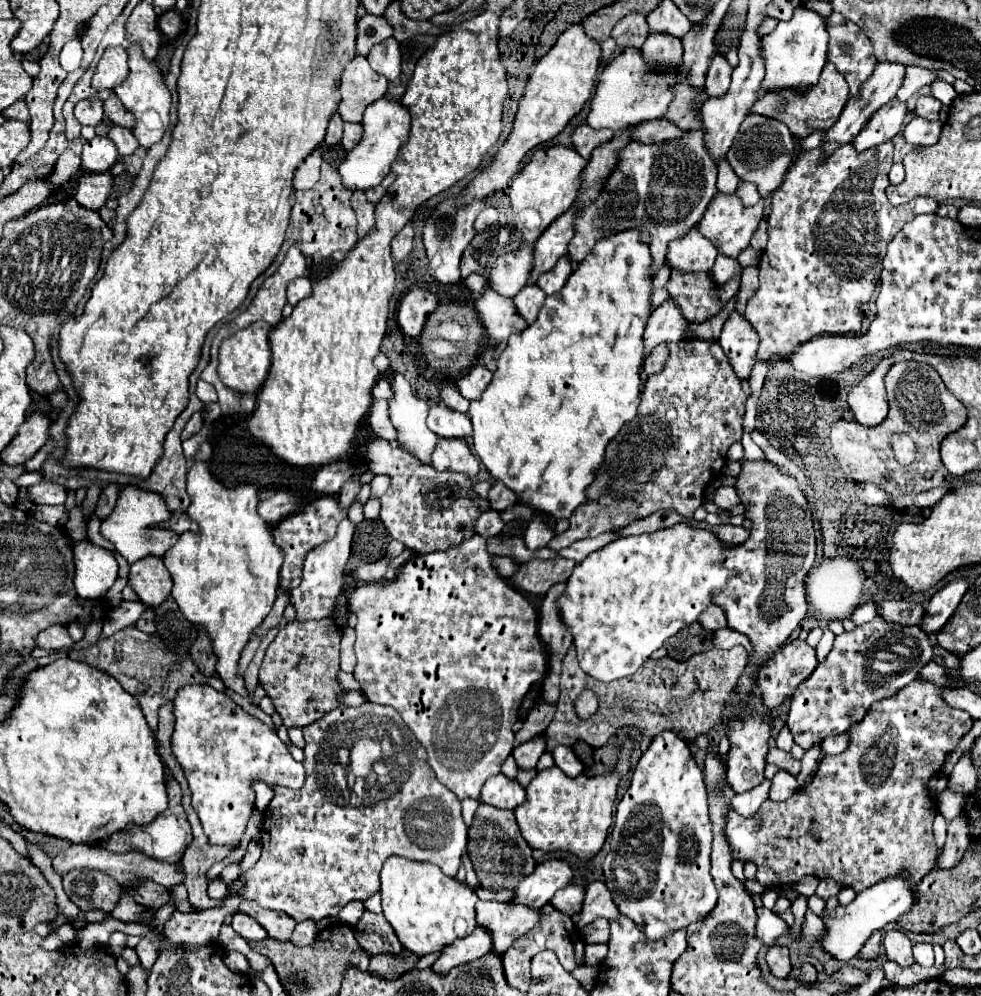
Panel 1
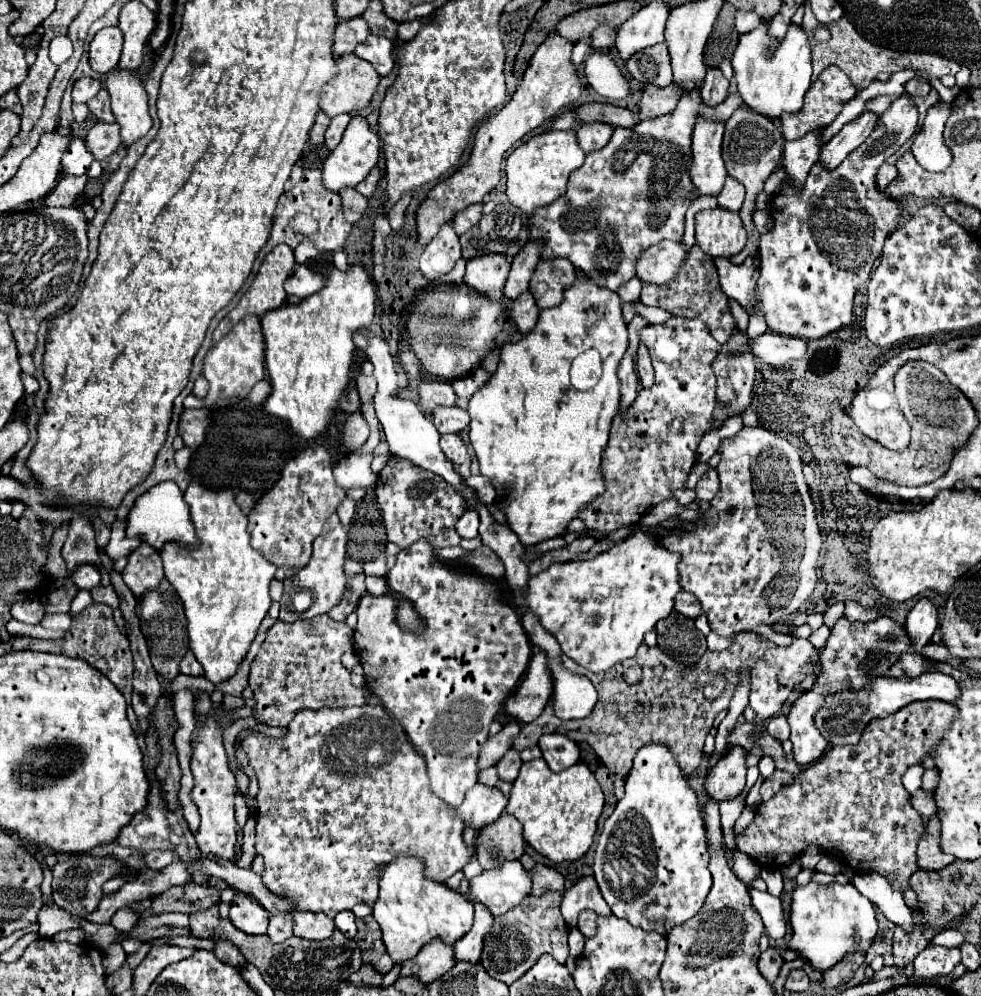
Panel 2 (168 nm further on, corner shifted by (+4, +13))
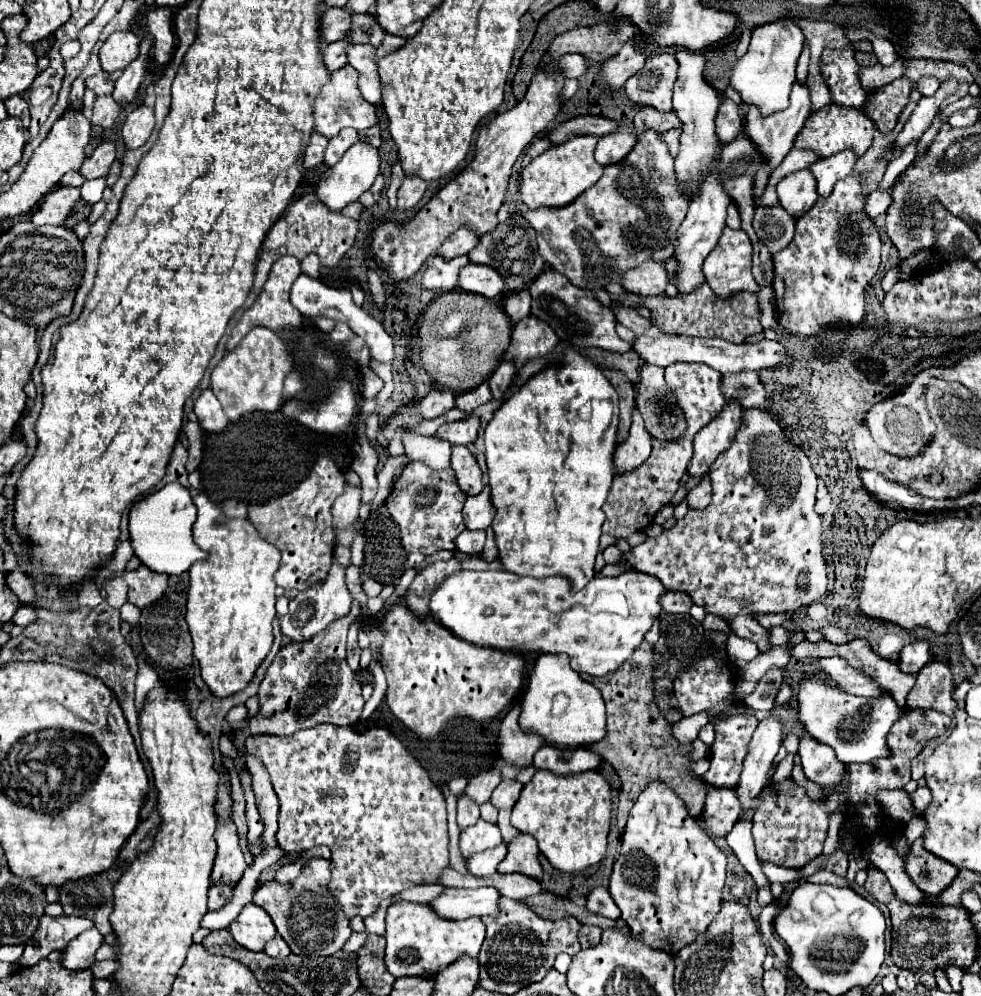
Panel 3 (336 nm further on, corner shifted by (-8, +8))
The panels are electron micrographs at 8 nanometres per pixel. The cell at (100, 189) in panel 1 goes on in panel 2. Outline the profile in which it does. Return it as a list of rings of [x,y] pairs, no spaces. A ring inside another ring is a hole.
[[[64,175],[58,185],[52,189],[52,195],[46,195],[46,205],[50,207],[68,207],[74,205],[80,195],[84,193],[84,187],[88,183],[88,175],[80,175],[80,177],[68,177]]]

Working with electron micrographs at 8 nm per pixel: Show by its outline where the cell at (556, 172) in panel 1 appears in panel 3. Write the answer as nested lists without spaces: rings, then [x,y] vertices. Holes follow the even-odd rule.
[[[576,136],[564,144],[550,146],[538,158],[530,162],[530,166],[522,172],[520,178],[520,194],[524,204],[534,210],[540,206],[548,208],[562,208],[568,206],[576,196],[580,196],[586,188],[596,184],[602,176],[602,166],[594,160],[594,148],[598,138],[596,136]]]

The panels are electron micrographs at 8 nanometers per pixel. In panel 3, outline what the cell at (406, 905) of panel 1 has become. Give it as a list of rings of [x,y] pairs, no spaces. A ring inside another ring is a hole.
[[[398,902],[390,906],[386,914],[384,964],[394,978],[402,978],[402,976],[432,978],[462,956],[478,958],[478,950],[484,942],[484,934],[486,934],[486,928],[480,922],[480,918],[450,922],[450,920],[438,918],[428,904]]]

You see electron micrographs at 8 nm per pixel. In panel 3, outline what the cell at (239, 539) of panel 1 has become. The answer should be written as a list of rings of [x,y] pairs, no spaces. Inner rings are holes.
[[[204,494],[194,496],[192,502],[198,508],[198,520],[194,524],[194,542],[208,552],[208,558],[196,562],[190,568],[186,622],[190,626],[194,642],[194,656],[200,662],[202,680],[208,684],[214,696],[226,698],[244,690],[250,684],[258,666],[272,648],[272,620],[276,616],[274,572],[280,566],[280,550],[260,538],[260,534],[248,520],[226,518],[224,514],[220,514],[220,508],[212,504]]]

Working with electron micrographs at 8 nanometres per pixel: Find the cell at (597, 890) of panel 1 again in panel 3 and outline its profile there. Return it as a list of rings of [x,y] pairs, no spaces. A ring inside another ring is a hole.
[[[594,888],[592,894],[588,896],[586,908],[590,912],[594,912],[594,914],[600,914],[600,916],[606,916],[606,918],[612,918],[612,920],[618,920],[620,918],[620,910],[612,902],[612,896],[608,894],[606,888]]]

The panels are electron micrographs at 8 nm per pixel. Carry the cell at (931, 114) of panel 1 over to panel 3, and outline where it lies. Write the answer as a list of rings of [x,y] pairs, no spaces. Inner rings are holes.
[[[926,76],[926,78],[920,78],[920,80],[916,82],[916,88],[920,90],[922,96],[932,96],[932,94],[938,90],[938,86],[940,86],[940,82],[938,82],[938,78],[934,78],[934,76]]]

